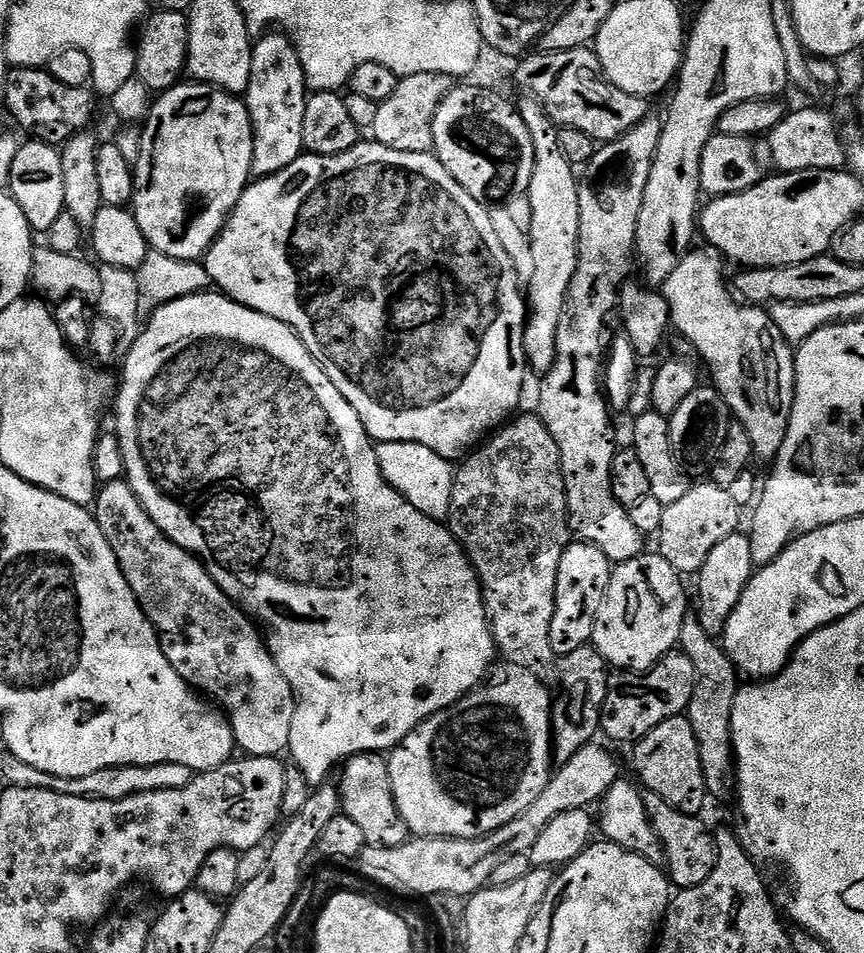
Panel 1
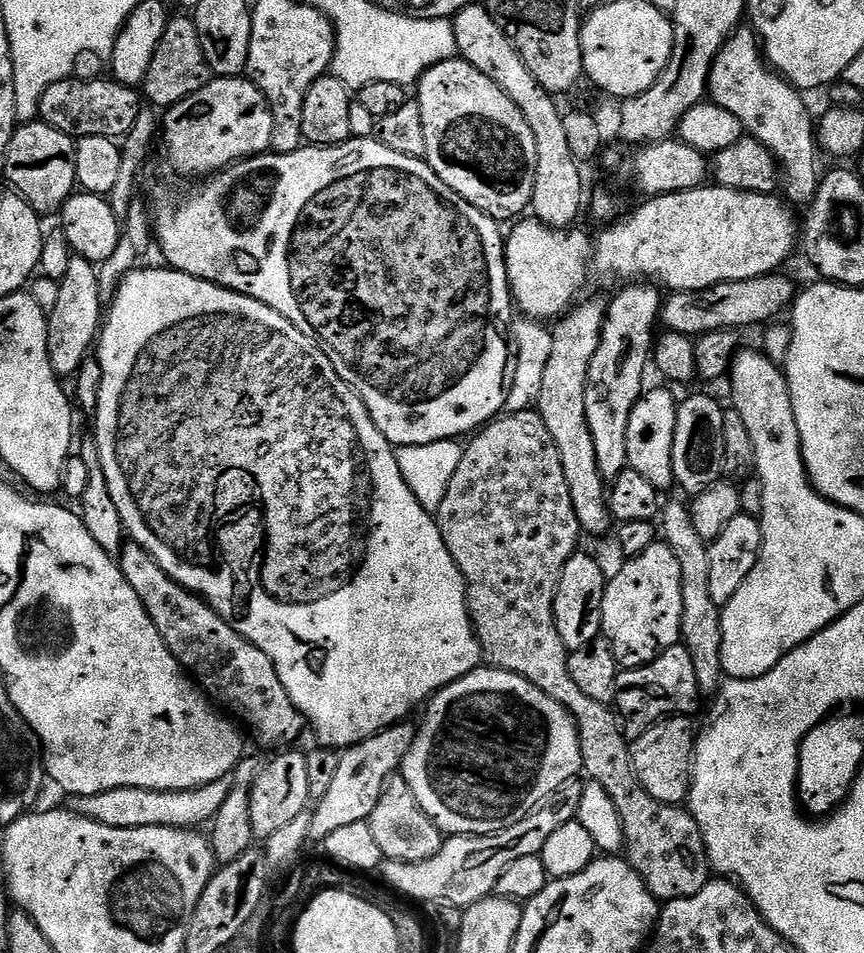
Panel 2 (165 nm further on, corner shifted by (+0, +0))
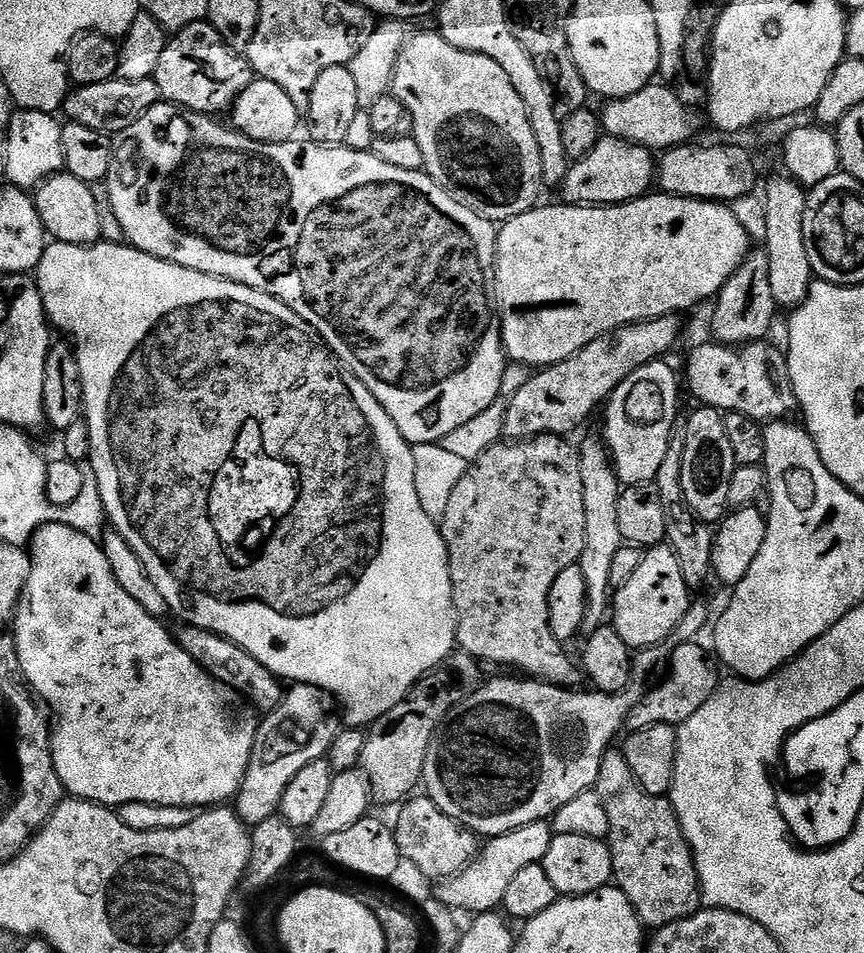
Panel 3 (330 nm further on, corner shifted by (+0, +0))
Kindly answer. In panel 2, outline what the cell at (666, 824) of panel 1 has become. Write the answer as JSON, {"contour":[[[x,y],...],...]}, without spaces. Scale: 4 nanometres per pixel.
{"contour":[[[536,410],[509,412],[501,415],[499,418],[485,424],[468,442],[469,444],[466,444],[462,458],[458,462],[458,470],[454,470],[454,478],[450,478],[450,490],[446,490],[446,498],[442,498],[442,506],[439,512],[435,513],[434,519],[440,527],[442,538],[450,550],[458,570],[464,575],[464,593],[468,599],[468,616],[472,619],[472,629],[476,632],[476,641],[480,643],[480,655],[483,663],[489,668],[506,670],[526,678],[526,682],[538,686],[546,695],[554,697],[574,717],[578,742],[582,750],[583,771],[586,773],[588,780],[598,782],[598,786],[602,786],[602,790],[606,790],[606,794],[610,794],[610,798],[614,800],[614,806],[618,808],[620,828],[624,831],[624,852],[628,863],[642,878],[642,882],[648,888],[650,895],[655,896],[657,900],[667,902],[678,898],[690,898],[694,894],[698,894],[698,890],[702,890],[702,886],[706,886],[710,879],[708,851],[704,845],[698,822],[692,817],[692,813],[683,807],[675,804],[663,804],[654,798],[650,798],[650,794],[646,794],[643,786],[636,781],[636,776],[632,773],[630,744],[629,741],[625,740],[624,733],[620,730],[615,711],[609,705],[594,702],[594,698],[582,694],[582,686],[578,686],[578,682],[574,682],[574,678],[570,674],[570,666],[568,665],[570,649],[564,645],[562,638],[558,638],[558,626],[554,622],[556,583],[568,559],[576,555],[578,551],[576,543],[582,539],[578,514],[574,514],[574,502],[570,502],[570,486],[566,486],[566,474],[562,474],[562,458],[558,458],[558,446],[554,446],[554,438],[550,438],[550,430],[546,430],[546,422],[542,422],[540,413]]]}

